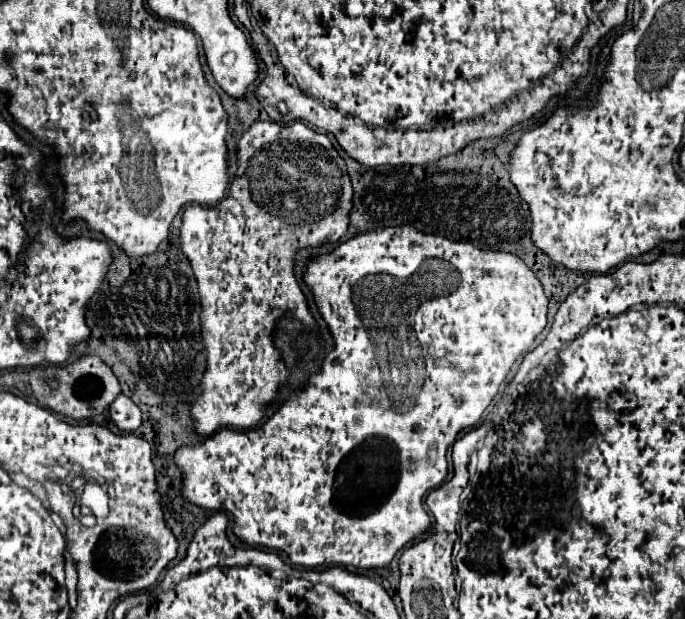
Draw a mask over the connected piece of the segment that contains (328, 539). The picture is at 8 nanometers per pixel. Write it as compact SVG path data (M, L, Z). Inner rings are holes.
M409 224L393 226L393 228L375 228L375 230L359 232L359 234L355 234L353 238L349 238L347 242L335 246L331 252L319 254L319 256L311 258L309 264L307 264L307 268L303 270L303 282L309 286L309 290L311 290L311 294L313 294L313 300L315 300L315 304L317 304L317 308L319 308L319 314L321 314L323 320L327 322L327 328L329 328L329 332L331 332L331 336L333 336L333 350L327 352L327 356L323 358L319 370L307 378L307 384L305 384L303 388L293 390L291 396L285 400L285 404L283 404L263 426L259 426L259 428L255 428L255 430L245 430L245 432L243 432L243 430L237 432L237 430L233 430L233 428L221 428L221 430L217 430L213 436L205 438L201 444L181 446L179 450L175 450L175 464L177 464L177 468L181 470L181 480L183 480L181 496L183 496L187 502L191 502L191 504L197 504L197 506L203 506L203 508L209 508L209 510L223 510L223 512L225 512L225 508L227 508L227 512L233 516L233 532L235 532L235 536L237 536L241 542L245 542L245 544L249 544L249 546L253 546L253 544L255 544L255 546L263 546L263 548L269 548L269 550L283 550L283 552L291 558L293 564L307 566L307 568L317 568L317 566L325 566L325 564L329 564L329 566L355 566L355 568L383 568L383 566L387 566L387 564L395 558L395 554L397 554L407 542L411 542L411 540L419 538L421 534L429 532L431 520L429 520L427 512L425 512L423 498L425 498L425 494L427 494L429 490L441 486L443 480L447 478L447 472L449 472L447 450L449 450L449 446L455 442L455 438L457 438L457 434L459 434L461 430L478 424L482 414L491 402L503 395L503 390L499 388L499 386L501 386L501 382L507 378L511 366L514 365L513 362L515 362L523 352L529 350L529 346L535 342L535 338L537 338L537 336L545 330L545 326L547 326L547 304L549 304L549 300L547 300L547 296L545 296L545 292L543 292L541 282L535 278L535 274L531 272L531 268L529 268L519 256L515 256L515 254L511 254L511 252L503 252L503 250L481 250L481 248L473 246L471 242L453 242L453 240L447 240L447 238L443 238L443 236L439 236L439 234L425 234L425 232L419 232L415 226L409 226ZM419 366L425 366L425 372L419 372Z

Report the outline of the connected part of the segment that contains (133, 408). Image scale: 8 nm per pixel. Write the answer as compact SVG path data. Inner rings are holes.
M119 394L115 398L115 402L111 402L109 412L111 412L111 420L119 426L119 430L133 432L133 430L137 430L141 426L141 410L125 394Z

